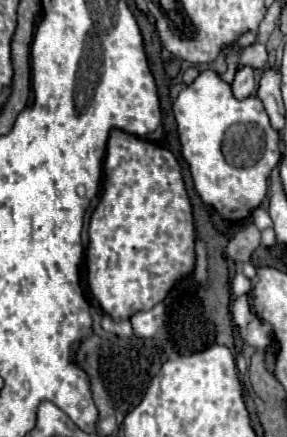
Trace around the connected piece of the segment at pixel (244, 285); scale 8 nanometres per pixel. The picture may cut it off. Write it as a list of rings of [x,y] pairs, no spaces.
[[[238,272],[232,280],[232,294],[242,296],[242,294],[248,294],[250,290],[252,290],[252,280],[246,278],[242,272]]]

